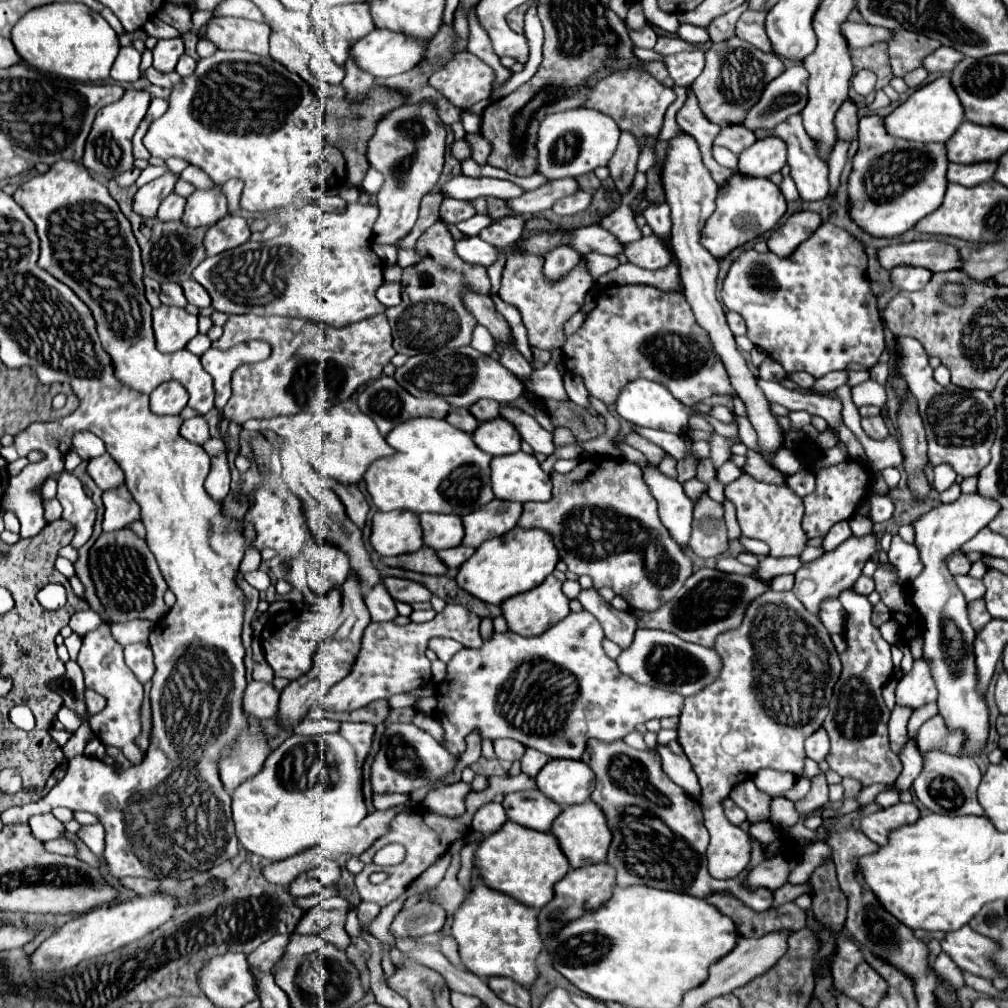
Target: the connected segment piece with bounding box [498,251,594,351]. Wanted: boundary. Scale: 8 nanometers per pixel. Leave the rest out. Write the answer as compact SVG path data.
M514 251L508 255L504 271L502 271L502 287L498 291L500 299L518 307L518 311L522 313L522 321L528 329L528 341L532 347L538 349L556 349L562 347L566 337L562 333L562 325L564 321L574 315L576 311L580 311L584 297L588 293L588 289L592 287L594 279L590 277L584 261L580 261L562 281L558 283L548 283L542 277L542 265L544 259L524 253L524 251Z

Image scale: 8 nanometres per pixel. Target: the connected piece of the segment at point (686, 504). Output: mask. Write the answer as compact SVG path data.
M656 467L644 471L644 481L648 483L652 495L658 501L662 525L670 531L672 539L686 549L692 535L692 511L694 503L684 495L682 485L674 479L662 475Z

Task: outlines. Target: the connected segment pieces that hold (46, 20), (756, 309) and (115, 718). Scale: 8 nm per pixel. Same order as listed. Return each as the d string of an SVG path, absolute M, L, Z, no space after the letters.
M50 3L30 9L12 29L12 43L24 63L74 81L102 81L118 55L120 43L108 21L82 3Z
M822 223L820 229L786 259L780 259L774 253L758 253L754 249L744 251L730 267L720 297L730 311L744 317L750 341L778 361L786 373L806 371L814 377L824 377L830 371L846 369L848 363L858 363L870 369L884 351L884 325L866 271L868 257L864 245L844 229L838 229L832 223Z
M102 623L98 629L84 635L84 643L78 655L78 665L84 671L86 687L94 689L106 699L106 707L90 719L90 727L96 733L96 737L104 745L114 745L118 749L134 745L136 737L142 731L140 709L144 701L144 689L142 689L142 683L136 679L136 675L124 663L122 645L110 635L108 623Z

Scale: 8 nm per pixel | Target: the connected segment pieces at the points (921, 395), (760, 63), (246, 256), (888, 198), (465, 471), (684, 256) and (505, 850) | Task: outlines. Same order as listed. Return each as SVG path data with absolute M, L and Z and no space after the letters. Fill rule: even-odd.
M896 337L896 355L900 361L898 373L908 381L908 389L912 389L912 395L916 397L918 411L926 427L930 463L950 463L962 477L978 475L990 461L990 445L996 433L996 409L990 393L968 391L956 385L940 387L932 377L924 347L912 337Z
M738 37L714 43L704 57L706 67L692 83L692 91L698 97L698 105L708 121L720 127L738 125L744 121L748 109L752 109L752 105L760 99L764 87L784 71L784 63L774 53L764 53Z
M308 203L302 209L306 209L306 221L294 221L290 223L290 227L286 229L286 233L282 233L280 237L272 239L272 241L264 241L264 243L252 243L246 241L244 245L236 247L236 249L228 249L216 257L206 257L196 269L194 269L194 279L208 291L208 295L212 297L212 307L216 311L222 311L226 315L230 313L256 313L256 315L282 315L282 317L300 317L300 319L308 319L308 321L320 321L320 323L328 323L334 327L344 327L348 323L356 323L360 319L384 313L386 307L376 299L376 289L384 283L382 271L384 271L384 261L372 251L372 225L378 217L378 209L376 205L358 205L358 207L346 207L346 211L324 211L318 203Z
M876 115L860 119L858 151L848 177L850 219L872 237L898 237L942 205L946 193L946 147L894 139Z
M416 417L392 429L386 437L396 449L392 457L374 461L366 473L366 489L378 511L406 509L420 513L468 515L494 499L490 489L490 455L482 453L472 437L452 427L446 419Z
M678 133L668 141L668 157L664 159L662 165L662 185L666 193L666 201L672 209L672 251L678 259L680 265L680 279L684 285L684 297L690 303L696 321L708 331L714 351L720 355L730 381L738 393L738 397L744 401L748 409L748 419L752 427L758 433L758 443L762 447L762 457L768 461L770 455L782 445L784 433L778 427L774 415L770 413L770 405L764 399L762 391L756 387L756 379L750 373L744 357L736 349L736 341L732 331L728 329L726 317L724 317L724 307L716 297L716 277L718 277L718 261L700 245L700 231L706 223L706 219L714 213L714 199L718 193L718 185L714 183L712 175L702 163L700 149L696 145L696 139L690 133Z
M506 821L496 833L484 837L474 855L474 871L486 887L502 891L534 909L542 909L552 899L554 883L560 881L568 869L568 859L552 835L526 829L514 821Z

